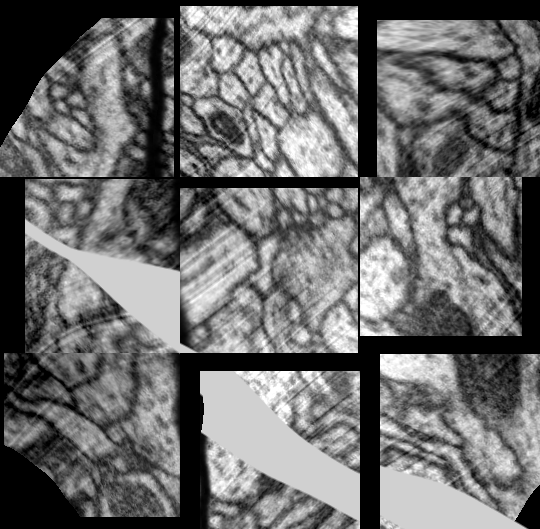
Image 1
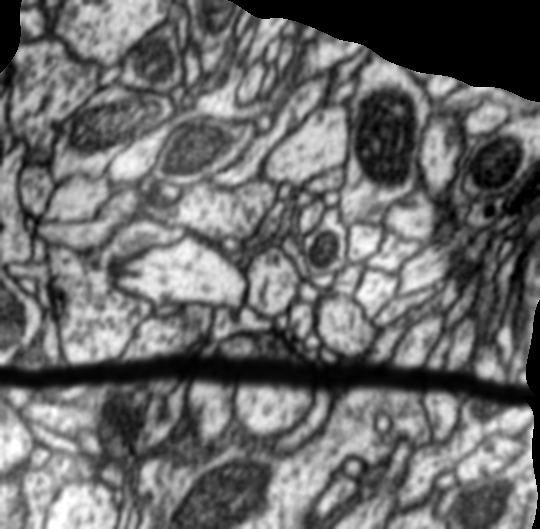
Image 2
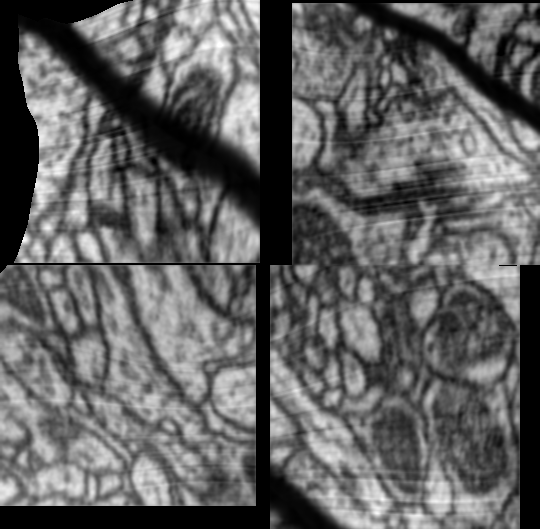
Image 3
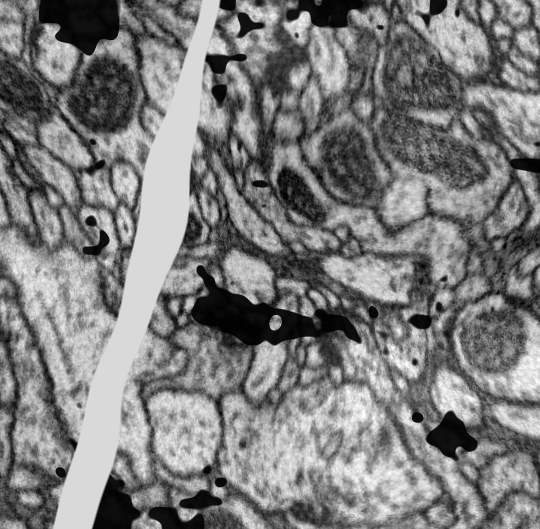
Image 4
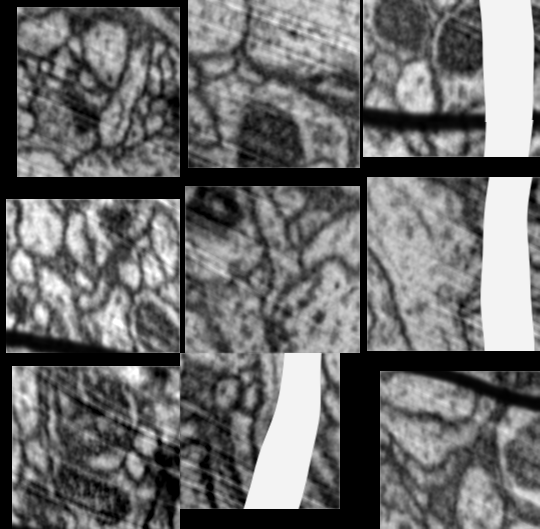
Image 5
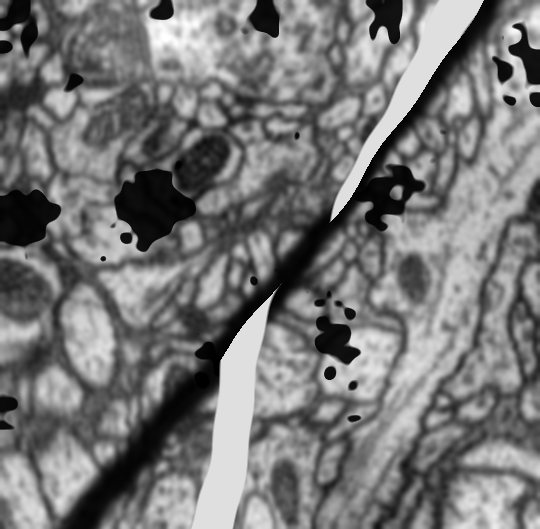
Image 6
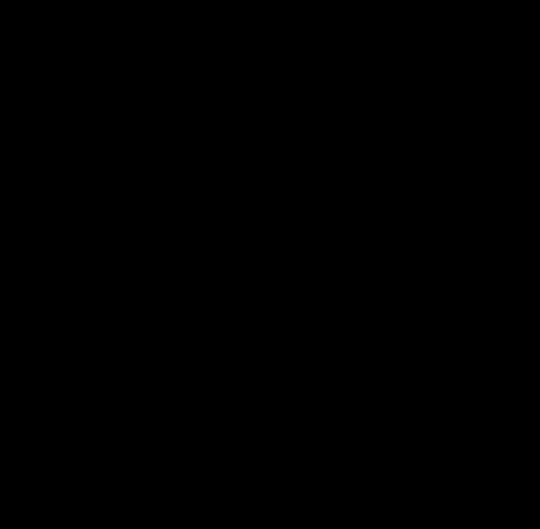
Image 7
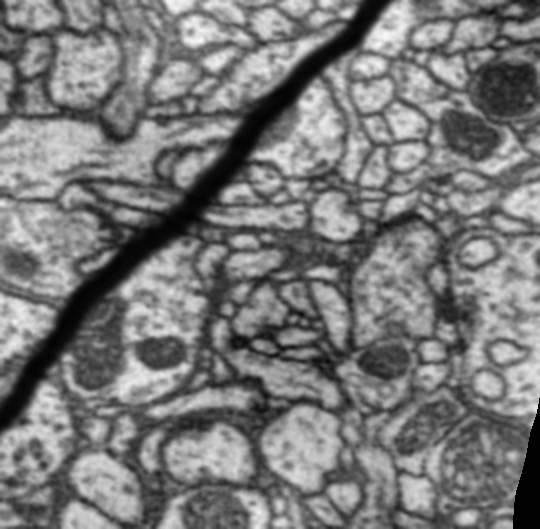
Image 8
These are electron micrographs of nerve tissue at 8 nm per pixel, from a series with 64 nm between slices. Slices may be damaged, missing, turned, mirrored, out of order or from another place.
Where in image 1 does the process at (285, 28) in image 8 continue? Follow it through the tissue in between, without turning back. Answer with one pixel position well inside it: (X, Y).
(441, 31)

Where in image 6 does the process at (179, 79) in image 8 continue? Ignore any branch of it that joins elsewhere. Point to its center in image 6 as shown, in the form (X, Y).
(433, 447)

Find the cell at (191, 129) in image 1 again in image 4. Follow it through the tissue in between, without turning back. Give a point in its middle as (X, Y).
(208, 207)

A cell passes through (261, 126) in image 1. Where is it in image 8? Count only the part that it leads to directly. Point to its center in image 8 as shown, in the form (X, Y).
(374, 124)

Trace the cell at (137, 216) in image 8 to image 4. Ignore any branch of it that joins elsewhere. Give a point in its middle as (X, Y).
(199, 485)

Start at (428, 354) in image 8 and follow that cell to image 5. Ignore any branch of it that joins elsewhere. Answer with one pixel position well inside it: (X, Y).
(153, 275)

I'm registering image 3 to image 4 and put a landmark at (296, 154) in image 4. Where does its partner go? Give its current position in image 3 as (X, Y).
(356, 440)

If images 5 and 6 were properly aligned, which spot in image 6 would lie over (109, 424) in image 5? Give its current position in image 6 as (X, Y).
(91, 57)

